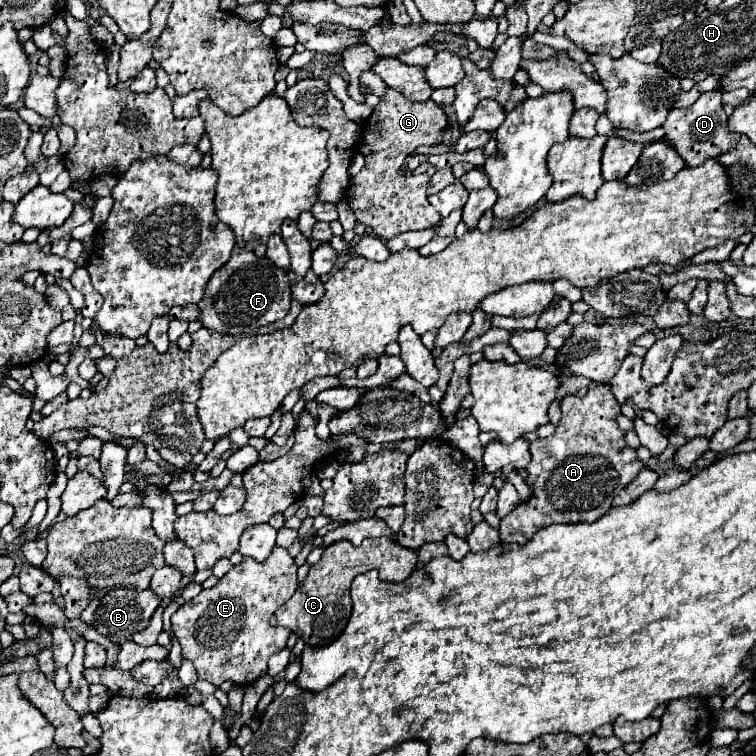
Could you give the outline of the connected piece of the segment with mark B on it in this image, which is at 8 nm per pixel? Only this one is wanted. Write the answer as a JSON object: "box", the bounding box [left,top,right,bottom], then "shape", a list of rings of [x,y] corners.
{"box":[92,589,160,643],"shape":[[[112,589],[102,599],[94,613],[92,627],[114,643],[132,639],[136,631],[146,629],[160,599],[150,591]]]}

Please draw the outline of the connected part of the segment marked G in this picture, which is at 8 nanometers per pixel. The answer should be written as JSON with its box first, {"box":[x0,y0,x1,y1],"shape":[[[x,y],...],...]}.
{"box":[344,87,448,241],"shape":[[[390,87],[386,89],[386,95],[362,125],[362,141],[358,149],[370,149],[370,153],[364,155],[366,163],[354,177],[350,177],[344,191],[344,199],[348,201],[348,207],[358,223],[372,227],[374,235],[388,241],[400,233],[426,229],[440,221],[436,209],[432,209],[432,205],[426,201],[428,177],[406,177],[400,173],[400,167],[416,147],[440,145],[446,127],[448,115],[432,99],[410,101],[398,91]]]}

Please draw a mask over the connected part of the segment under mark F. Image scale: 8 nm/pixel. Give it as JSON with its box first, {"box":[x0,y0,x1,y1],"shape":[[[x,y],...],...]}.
{"box":[196,247,292,337],"shape":[[[234,247],[228,263],[216,269],[208,281],[204,297],[198,303],[200,315],[196,321],[222,335],[248,337],[262,325],[284,319],[290,309],[290,295],[292,291],[286,269],[276,267],[268,257],[256,257],[254,251]]]}

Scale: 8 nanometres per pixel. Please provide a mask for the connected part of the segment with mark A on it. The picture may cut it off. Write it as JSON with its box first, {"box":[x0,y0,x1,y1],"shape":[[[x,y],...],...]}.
{"box":[500,383,642,545],"shape":[[[592,383],[586,397],[566,397],[560,401],[562,419],[554,435],[530,443],[532,461],[526,469],[534,487],[524,505],[516,507],[500,521],[504,543],[526,545],[532,535],[552,523],[594,523],[612,507],[612,497],[620,493],[642,469],[636,451],[624,443],[624,431],[616,425],[620,405],[606,383]]]}

